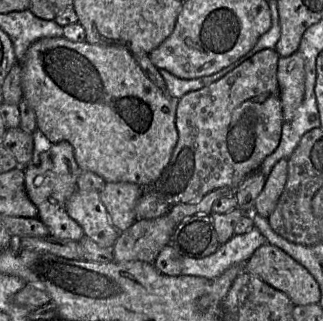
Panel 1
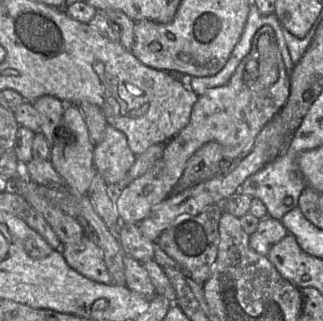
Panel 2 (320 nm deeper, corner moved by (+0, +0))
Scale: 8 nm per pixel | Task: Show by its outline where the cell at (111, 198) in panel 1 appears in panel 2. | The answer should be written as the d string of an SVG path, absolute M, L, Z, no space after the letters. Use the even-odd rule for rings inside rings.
M107 124L102 140L94 146L93 162L98 174L113 188L126 176L135 159L125 134Z

